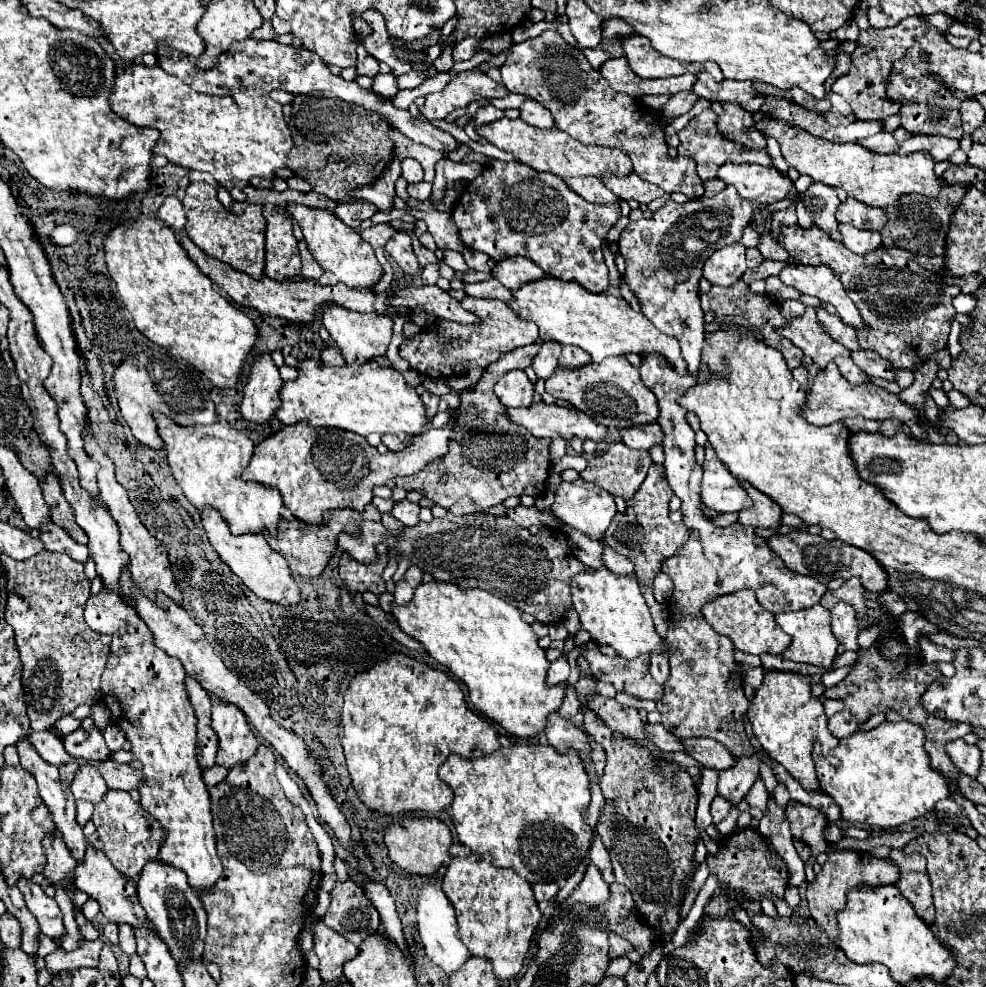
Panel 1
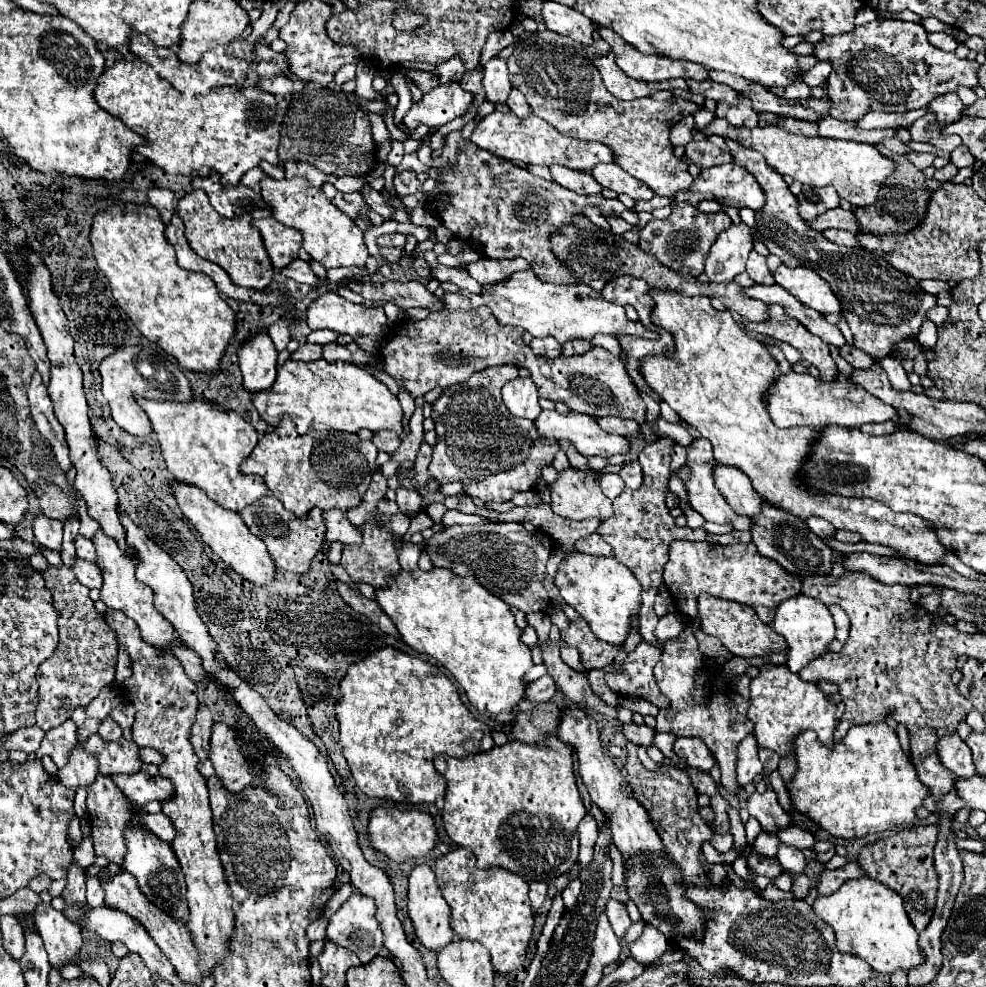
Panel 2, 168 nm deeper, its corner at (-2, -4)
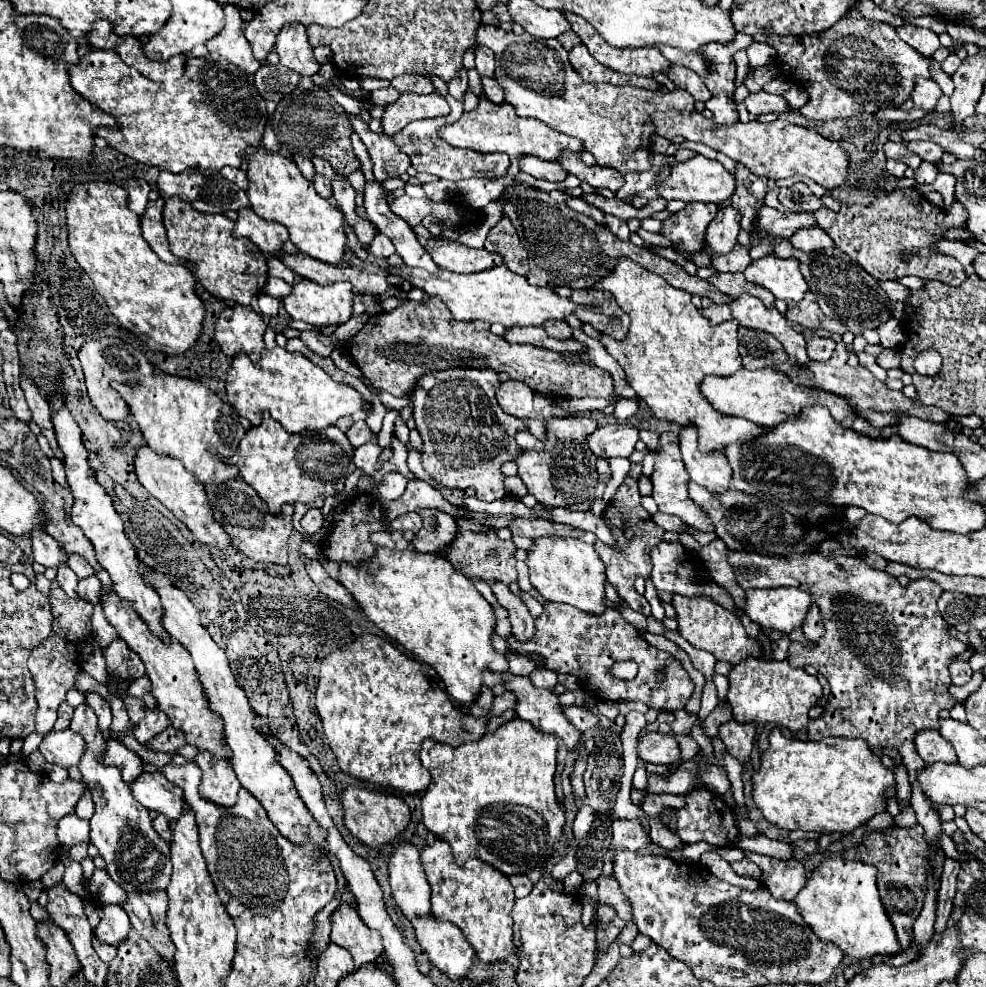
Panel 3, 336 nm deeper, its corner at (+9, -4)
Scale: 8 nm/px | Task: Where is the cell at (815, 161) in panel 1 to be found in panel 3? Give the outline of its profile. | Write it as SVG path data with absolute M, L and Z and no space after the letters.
M655 111L653 123L657 127L657 135L665 139L673 139L675 135L685 137L687 141L699 141L709 145L715 151L729 155L733 161L743 163L751 173L767 179L789 179L789 177L809 177L817 185L821 185L827 193L839 189L849 175L849 155L841 149L837 141L829 141L823 135L791 125L783 119L773 123L735 123L735 125L717 125L715 121L703 117L699 111Z

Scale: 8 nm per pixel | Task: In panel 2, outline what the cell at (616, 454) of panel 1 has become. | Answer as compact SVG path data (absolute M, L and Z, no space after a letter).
M630 461L626 463L626 467L620 471L622 481L626 483L626 487L640 487L642 483L642 467L638 465L638 461Z

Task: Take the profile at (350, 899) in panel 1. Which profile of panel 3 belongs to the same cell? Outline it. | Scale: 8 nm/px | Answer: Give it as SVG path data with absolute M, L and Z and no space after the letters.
M343 901L331 915L331 941L353 955L355 967L375 961L383 953L381 935L369 929L353 903Z

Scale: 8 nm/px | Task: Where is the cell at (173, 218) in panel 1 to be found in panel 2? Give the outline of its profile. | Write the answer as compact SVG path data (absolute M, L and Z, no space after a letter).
M152 187L152 189L148 191L148 203L154 205L154 207L158 209L160 219L162 219L164 223L168 223L168 219L170 219L172 213L174 213L174 205L172 205L172 201L174 201L174 193L172 193L170 189Z

